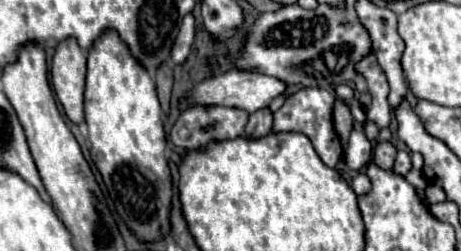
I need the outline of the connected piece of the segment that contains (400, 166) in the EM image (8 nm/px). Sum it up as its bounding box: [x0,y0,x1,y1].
[394,150,412,176]

